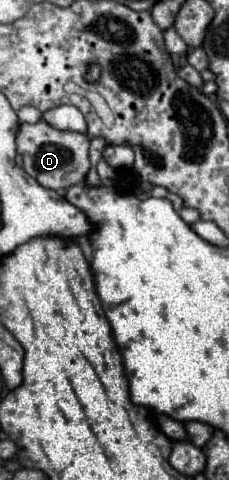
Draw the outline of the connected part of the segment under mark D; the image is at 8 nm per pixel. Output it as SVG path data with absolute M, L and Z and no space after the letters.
M38 121L34 125L22 123L16 143L18 143L18 153L24 157L24 171L46 189L60 191L78 185L86 179L90 171L90 159L88 159L90 139L86 135L72 131L58 131L48 123Z

